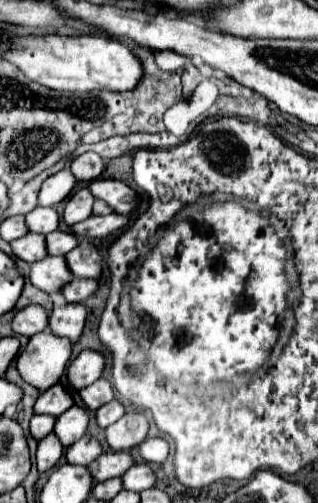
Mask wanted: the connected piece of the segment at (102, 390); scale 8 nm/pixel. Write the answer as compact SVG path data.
M102 378L96 380L94 384L90 384L88 388L82 388L78 394L80 394L82 402L86 404L86 408L90 408L90 410L98 410L98 406L102 406L114 398L112 384Z

